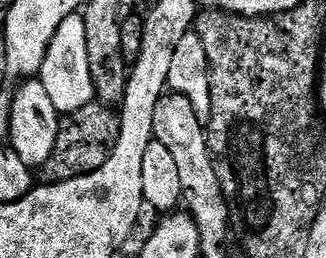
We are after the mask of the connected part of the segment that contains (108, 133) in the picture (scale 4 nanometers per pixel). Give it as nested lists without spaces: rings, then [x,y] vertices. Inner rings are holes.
[[[96,101],[85,105],[84,109],[75,110],[73,114],[64,116],[60,122],[57,141],[48,161],[40,168],[39,174],[46,184],[64,183],[79,176],[87,176],[96,172],[111,156],[111,149],[119,140],[120,121],[116,112]]]

